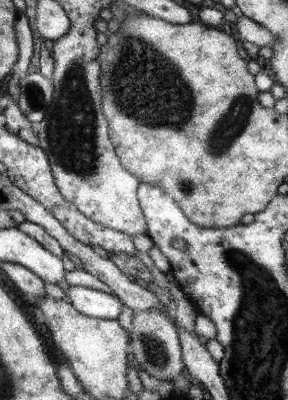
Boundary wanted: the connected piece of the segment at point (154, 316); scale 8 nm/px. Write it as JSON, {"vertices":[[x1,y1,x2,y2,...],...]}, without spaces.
{"vertices":[[146,309,132,313,132,331,129,332,129,344,133,360,137,367,158,380,174,381,178,374,185,374,181,361,178,331,170,317,162,309]]}

